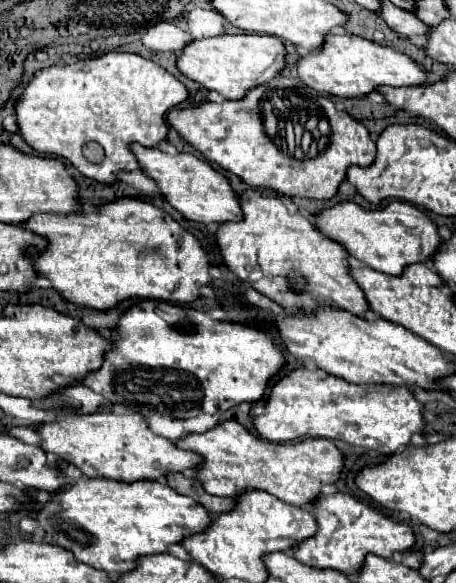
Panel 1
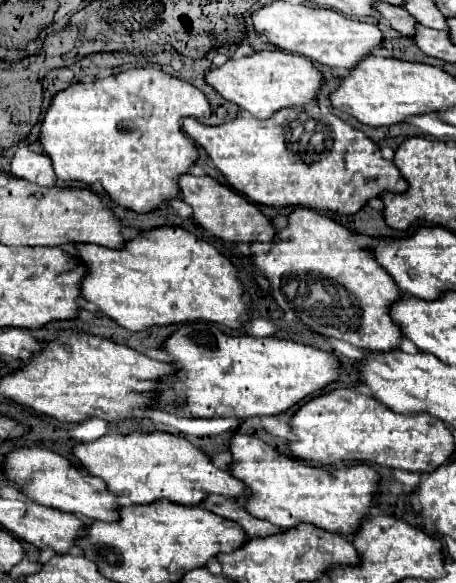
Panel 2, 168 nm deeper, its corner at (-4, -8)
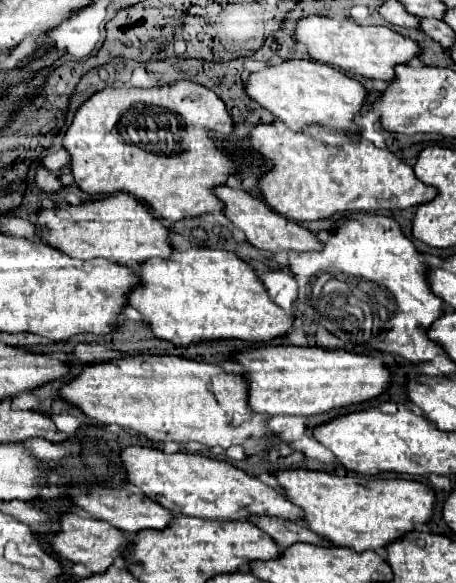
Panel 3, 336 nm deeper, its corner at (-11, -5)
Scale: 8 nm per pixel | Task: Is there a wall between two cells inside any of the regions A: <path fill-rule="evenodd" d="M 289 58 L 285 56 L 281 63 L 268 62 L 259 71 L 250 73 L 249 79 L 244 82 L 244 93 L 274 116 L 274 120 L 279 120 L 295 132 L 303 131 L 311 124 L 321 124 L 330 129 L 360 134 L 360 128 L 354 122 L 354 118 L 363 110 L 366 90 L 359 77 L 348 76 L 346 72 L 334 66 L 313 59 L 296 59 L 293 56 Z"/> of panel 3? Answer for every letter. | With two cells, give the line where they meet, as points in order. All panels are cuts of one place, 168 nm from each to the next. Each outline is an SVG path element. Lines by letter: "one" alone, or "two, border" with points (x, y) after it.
A: one

